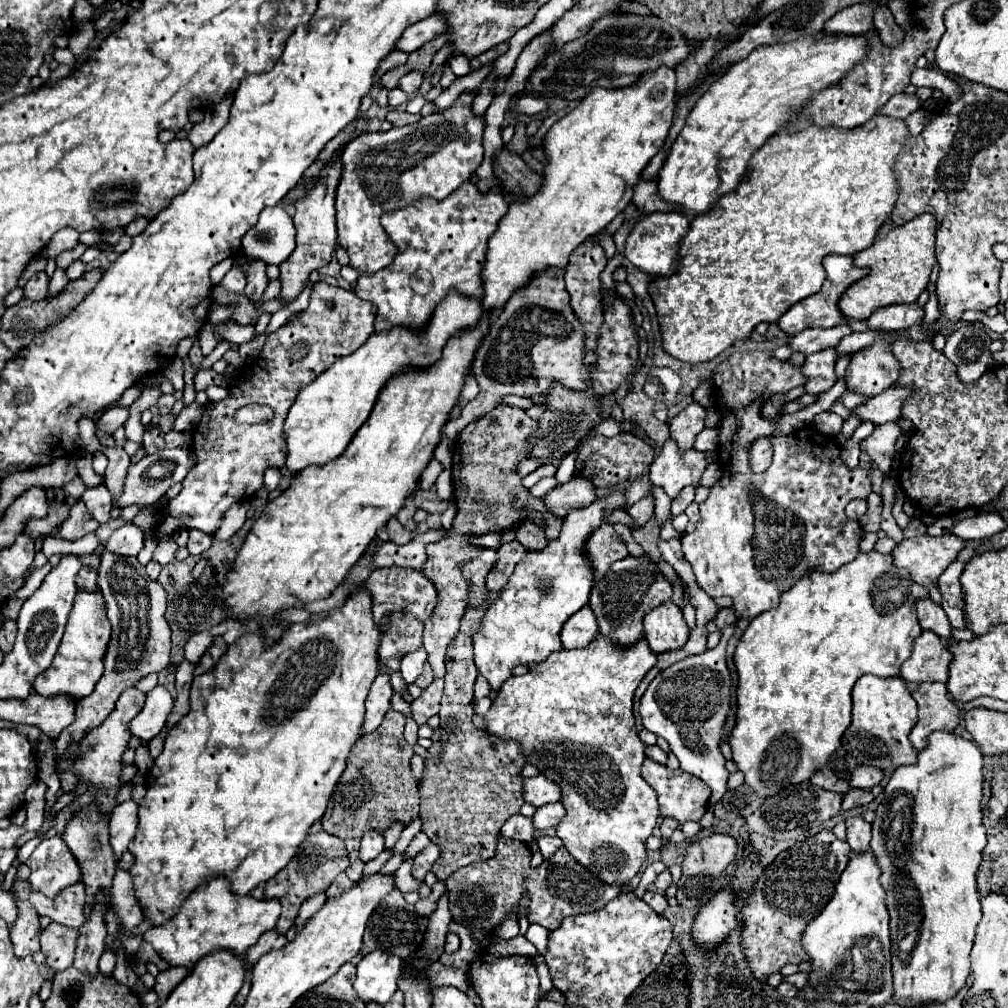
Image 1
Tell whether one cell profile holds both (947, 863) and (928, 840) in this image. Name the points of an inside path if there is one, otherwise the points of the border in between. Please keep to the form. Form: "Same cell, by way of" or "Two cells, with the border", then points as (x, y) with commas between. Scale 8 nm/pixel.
Same cell, by way of (941, 850)

